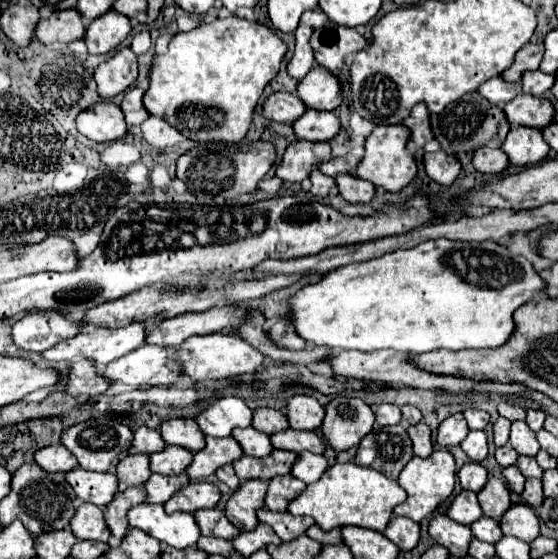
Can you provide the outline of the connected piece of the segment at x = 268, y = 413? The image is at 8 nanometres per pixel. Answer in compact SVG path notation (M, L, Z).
M260 407L260 409L256 409L256 411L254 411L254 421L252 421L252 425L254 425L258 431L266 433L266 435L274 435L274 433L286 431L286 429L290 427L288 421L286 421L286 417L284 417L284 413L276 411L276 409L270 409L270 407Z

